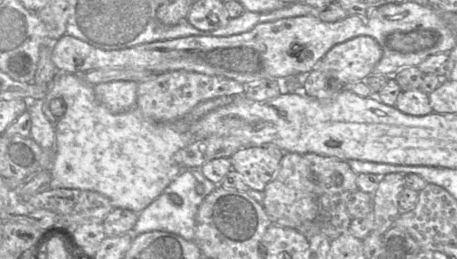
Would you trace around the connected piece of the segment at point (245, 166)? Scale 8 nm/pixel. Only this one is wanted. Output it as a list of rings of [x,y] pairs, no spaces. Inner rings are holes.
[[[274,144],[255,147],[243,147],[231,157],[232,168],[237,171],[244,182],[253,190],[264,192],[266,185],[276,175],[285,152]]]

